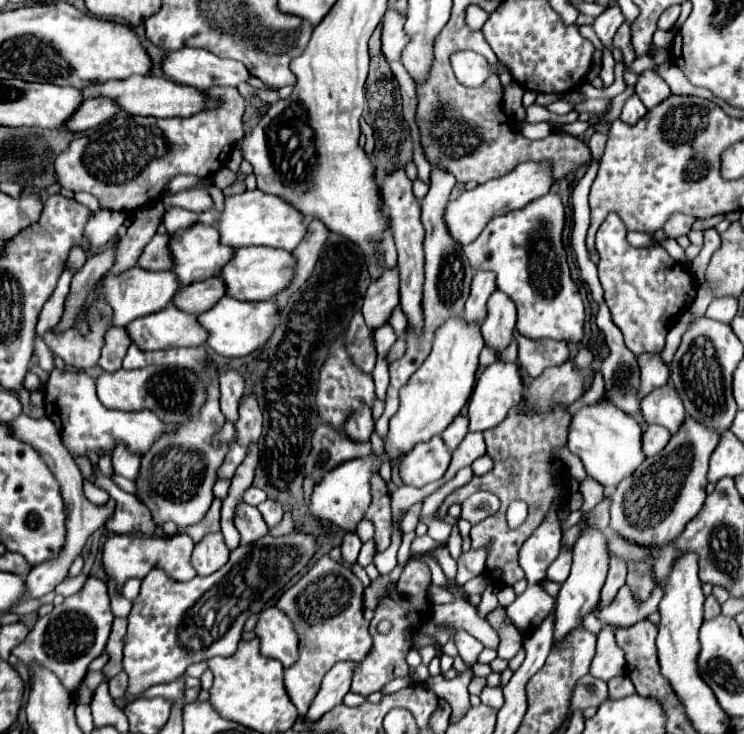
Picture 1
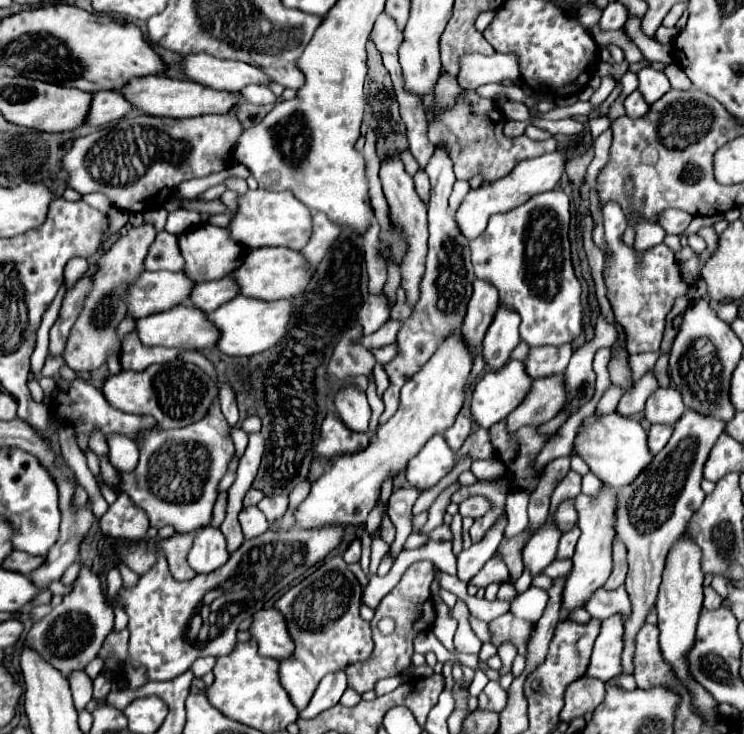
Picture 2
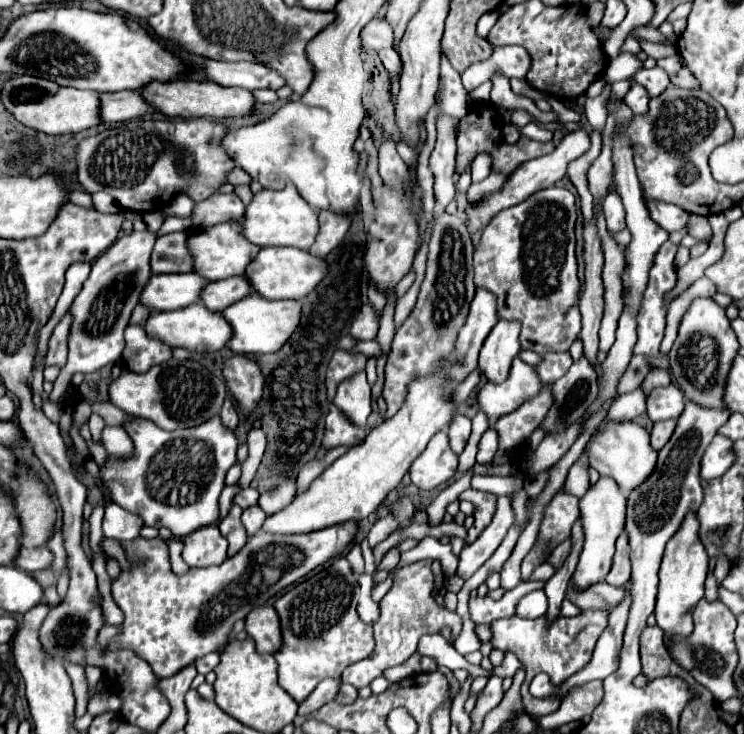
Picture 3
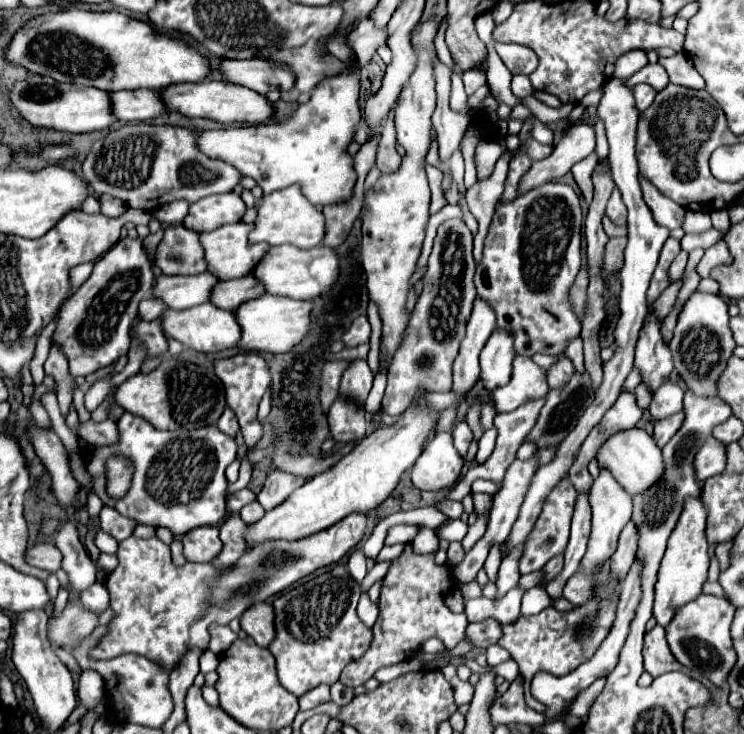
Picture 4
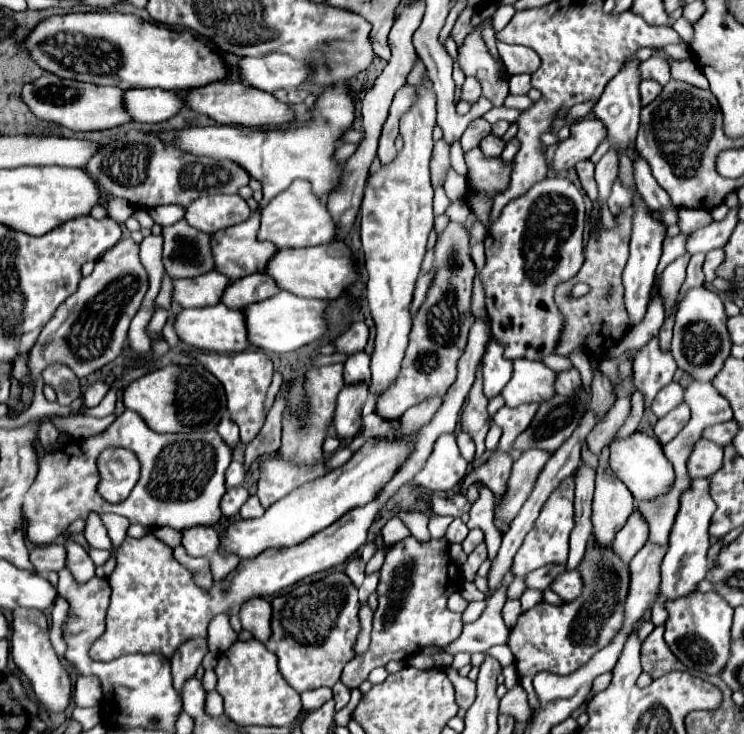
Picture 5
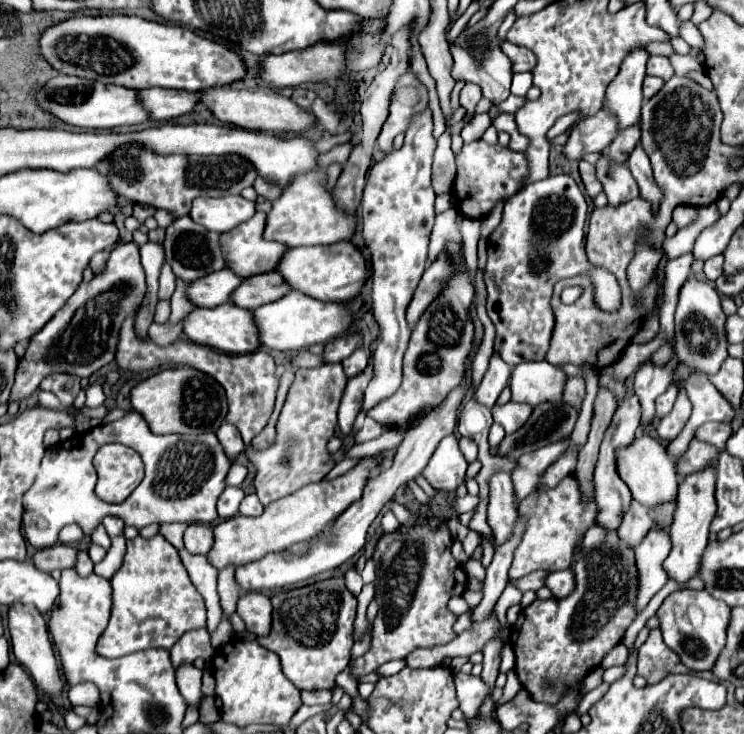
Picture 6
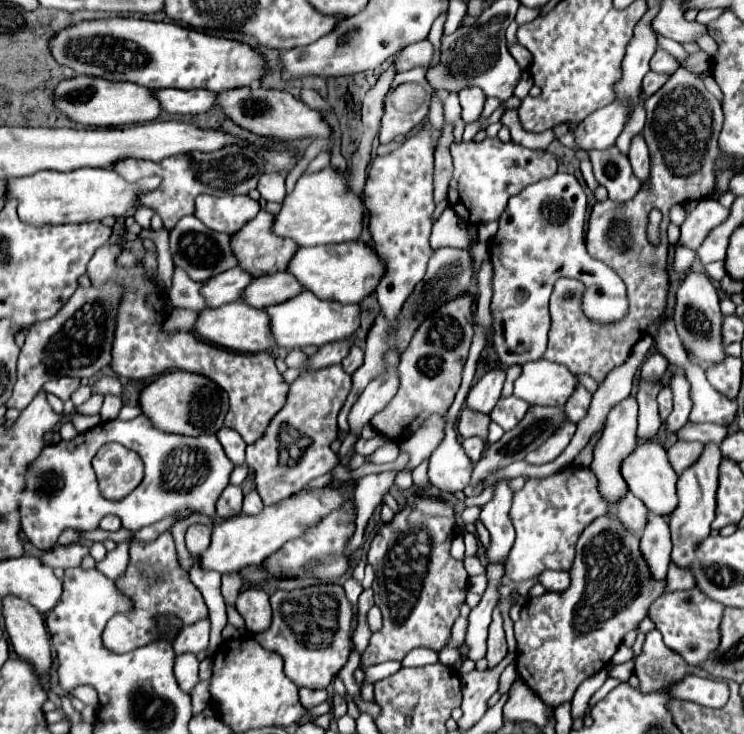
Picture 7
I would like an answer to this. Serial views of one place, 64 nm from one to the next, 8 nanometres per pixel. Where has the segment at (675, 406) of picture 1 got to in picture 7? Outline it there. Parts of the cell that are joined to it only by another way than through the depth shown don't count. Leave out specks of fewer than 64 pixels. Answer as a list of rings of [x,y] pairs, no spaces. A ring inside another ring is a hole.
[[[664,386],[662,392],[658,394],[658,406],[660,406],[660,418],[666,420],[668,414],[672,412],[672,390],[668,386]]]

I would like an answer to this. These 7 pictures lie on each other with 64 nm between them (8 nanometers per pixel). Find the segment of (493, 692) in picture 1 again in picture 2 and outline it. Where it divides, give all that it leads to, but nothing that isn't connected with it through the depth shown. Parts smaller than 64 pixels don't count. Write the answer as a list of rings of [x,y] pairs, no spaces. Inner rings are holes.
[[[489,681],[483,691],[478,696],[479,709],[490,710],[500,713],[507,704],[507,691],[504,690],[499,681]]]

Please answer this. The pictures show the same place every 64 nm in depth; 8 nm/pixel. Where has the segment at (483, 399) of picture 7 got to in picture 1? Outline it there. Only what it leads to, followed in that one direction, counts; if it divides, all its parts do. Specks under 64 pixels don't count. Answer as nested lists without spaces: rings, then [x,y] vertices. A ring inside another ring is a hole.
[[[496,290],[488,300],[486,312],[488,314],[482,322],[482,336],[484,342],[498,354],[512,340],[512,332],[516,326],[516,306],[508,296],[504,296],[504,292]]]

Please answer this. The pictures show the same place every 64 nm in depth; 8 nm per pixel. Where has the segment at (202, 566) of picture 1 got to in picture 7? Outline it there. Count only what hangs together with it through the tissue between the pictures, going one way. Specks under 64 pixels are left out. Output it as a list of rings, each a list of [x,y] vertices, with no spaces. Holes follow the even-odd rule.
[[[192,524],[186,530],[186,546],[192,556],[200,556],[208,548],[210,532],[212,532],[212,528],[204,526],[204,524]]]

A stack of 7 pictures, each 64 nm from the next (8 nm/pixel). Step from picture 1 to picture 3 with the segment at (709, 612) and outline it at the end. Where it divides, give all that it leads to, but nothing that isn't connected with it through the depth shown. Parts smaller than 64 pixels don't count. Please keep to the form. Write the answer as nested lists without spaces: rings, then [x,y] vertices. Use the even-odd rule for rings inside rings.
[[[713,572],[708,574],[705,581],[705,598],[709,602],[713,602],[718,599],[717,582]]]

